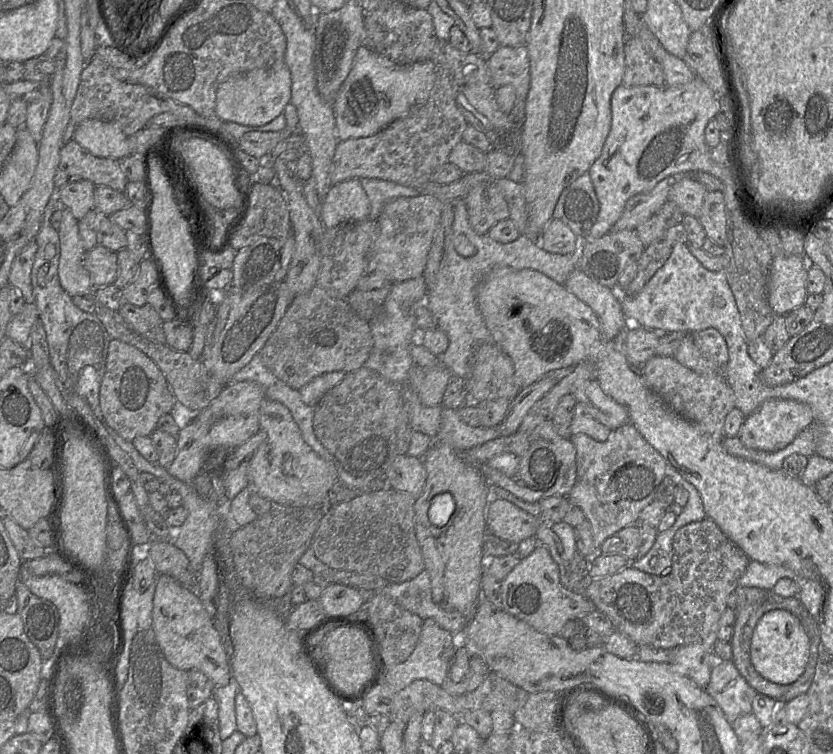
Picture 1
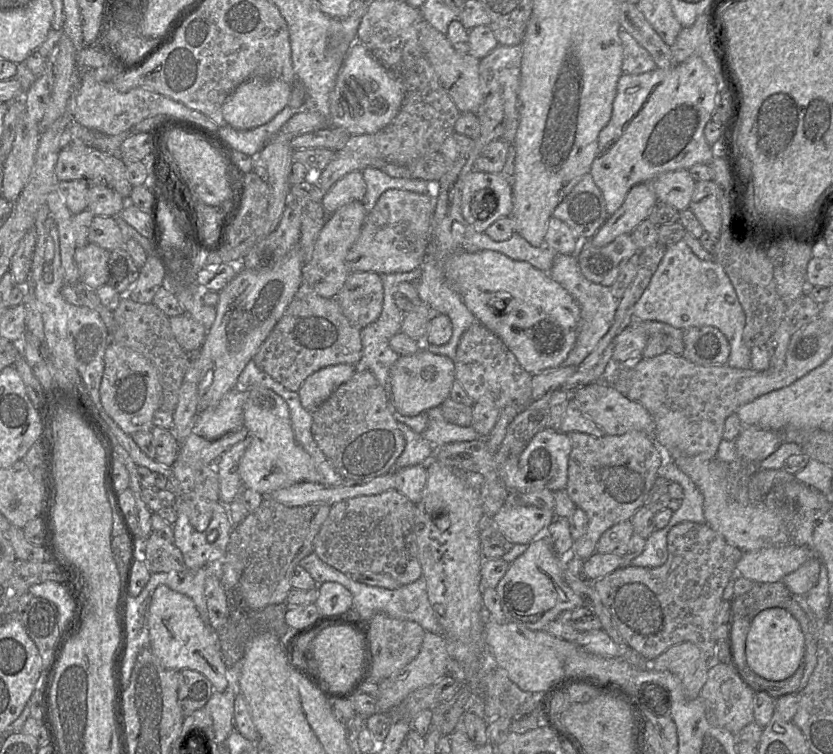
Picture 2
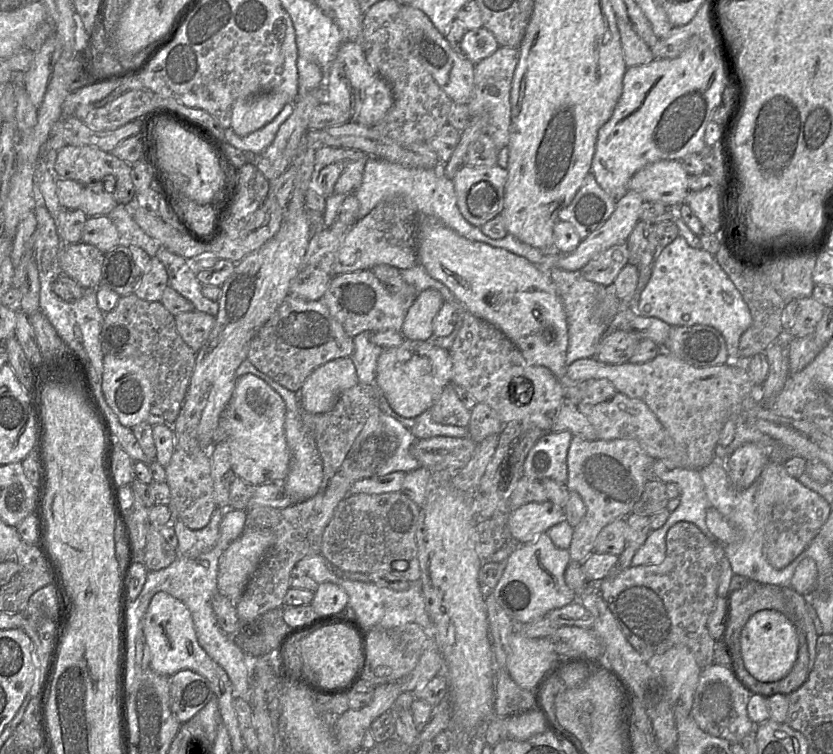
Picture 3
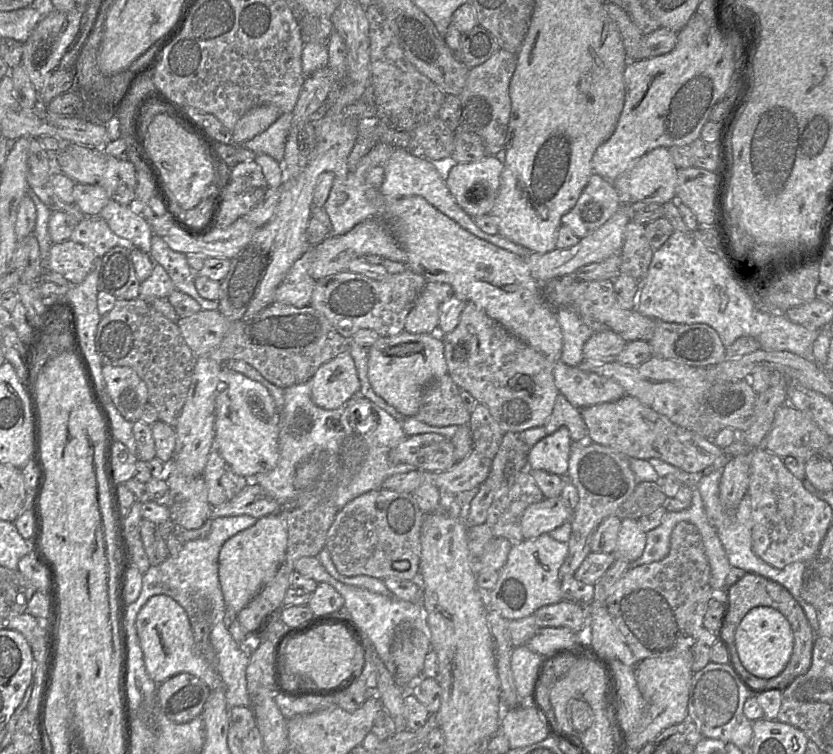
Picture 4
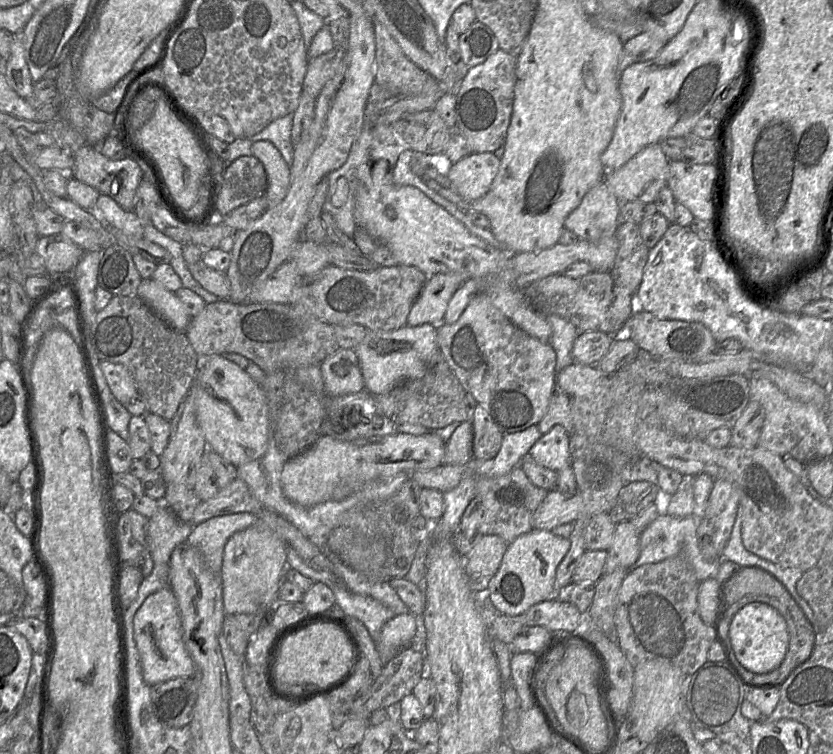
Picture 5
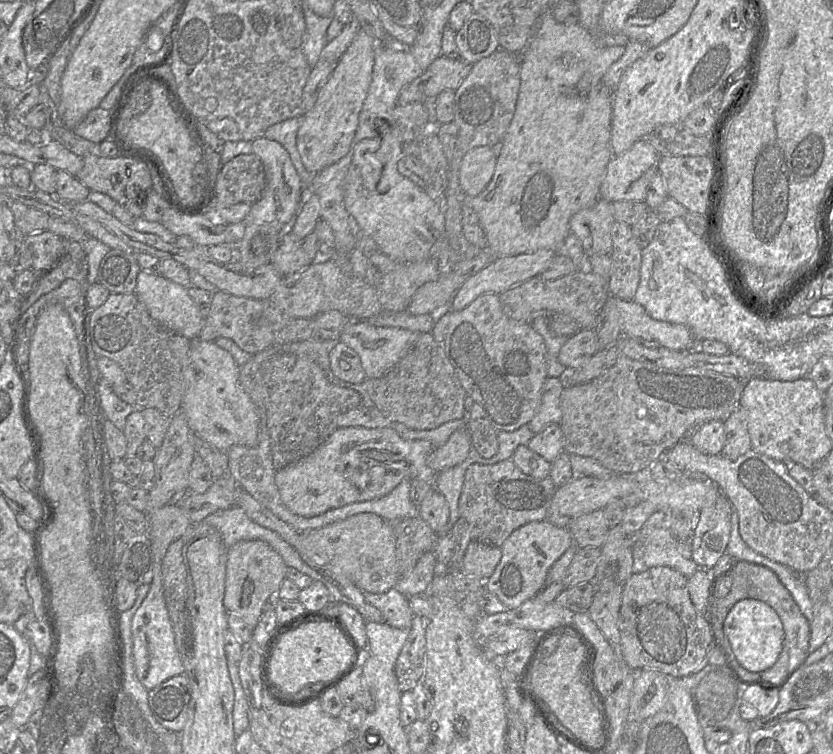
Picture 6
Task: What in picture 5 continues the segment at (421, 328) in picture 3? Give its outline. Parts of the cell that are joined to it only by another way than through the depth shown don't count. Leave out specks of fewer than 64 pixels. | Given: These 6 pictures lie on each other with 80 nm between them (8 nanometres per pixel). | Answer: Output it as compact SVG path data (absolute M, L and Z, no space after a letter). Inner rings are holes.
M437 273L428 277L410 309L407 325L431 324L435 329L439 327L452 295L465 280L467 278L459 273Z

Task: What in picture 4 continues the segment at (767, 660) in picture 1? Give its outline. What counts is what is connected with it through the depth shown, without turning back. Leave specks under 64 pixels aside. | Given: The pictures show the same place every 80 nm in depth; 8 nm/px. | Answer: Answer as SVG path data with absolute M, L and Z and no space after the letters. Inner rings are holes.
M758 606L751 609L738 625L735 646L741 664L747 672L762 679L778 676L787 666L793 651L794 636L787 619L778 610Z

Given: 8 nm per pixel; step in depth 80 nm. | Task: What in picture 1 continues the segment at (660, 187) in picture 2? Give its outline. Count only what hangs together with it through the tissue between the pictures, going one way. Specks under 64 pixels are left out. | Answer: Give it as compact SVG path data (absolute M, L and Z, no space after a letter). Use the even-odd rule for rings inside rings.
M682 175L670 187L668 200L673 201L684 214L689 214L699 220L706 192L706 187L692 175Z

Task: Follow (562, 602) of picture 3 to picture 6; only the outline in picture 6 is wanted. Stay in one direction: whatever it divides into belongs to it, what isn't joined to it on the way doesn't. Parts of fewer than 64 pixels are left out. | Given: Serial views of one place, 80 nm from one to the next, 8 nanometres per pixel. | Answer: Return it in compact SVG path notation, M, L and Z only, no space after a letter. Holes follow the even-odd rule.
M547 519L515 529L501 546L502 556L493 574L485 580L486 591L496 595L509 609L532 599L543 586L551 566L574 543L568 528L557 527Z

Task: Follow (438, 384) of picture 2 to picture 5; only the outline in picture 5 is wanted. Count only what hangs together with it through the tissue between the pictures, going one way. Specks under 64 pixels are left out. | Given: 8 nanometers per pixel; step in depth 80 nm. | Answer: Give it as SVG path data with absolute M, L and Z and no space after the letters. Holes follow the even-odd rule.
M431 324L391 331L368 330L353 350L360 363L365 389L372 395L386 394L403 382L422 378L440 354L436 329Z

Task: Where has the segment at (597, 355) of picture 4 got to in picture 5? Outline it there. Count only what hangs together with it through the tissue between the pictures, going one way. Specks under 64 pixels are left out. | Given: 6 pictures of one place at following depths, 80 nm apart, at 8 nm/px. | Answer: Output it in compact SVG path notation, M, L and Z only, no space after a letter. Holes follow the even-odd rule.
M598 330L580 332L572 348L574 362L596 366L608 352L613 340L614 336Z

